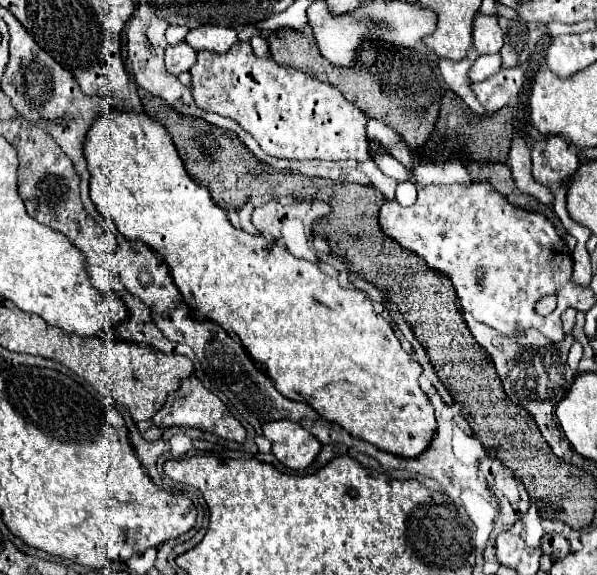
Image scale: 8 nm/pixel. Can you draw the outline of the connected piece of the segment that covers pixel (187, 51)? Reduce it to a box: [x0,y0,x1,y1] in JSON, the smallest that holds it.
[166,43,196,75]

